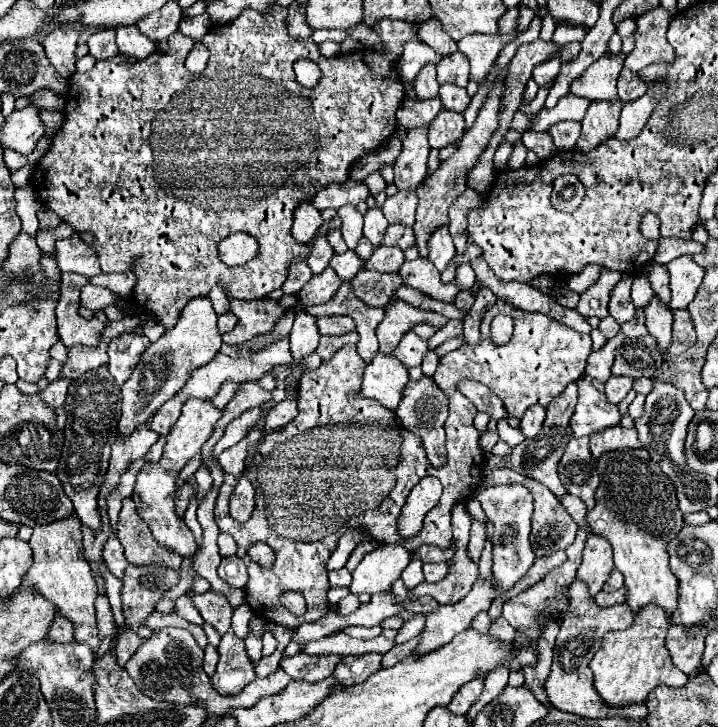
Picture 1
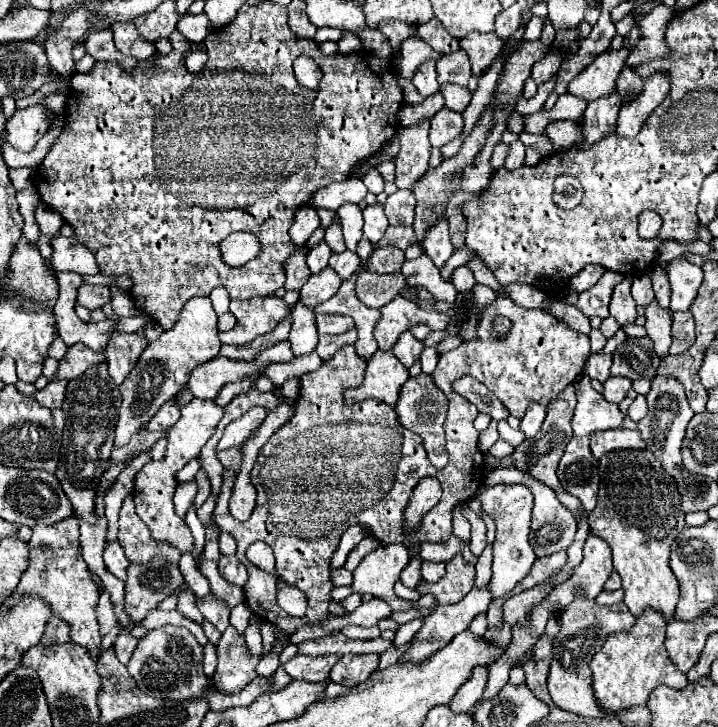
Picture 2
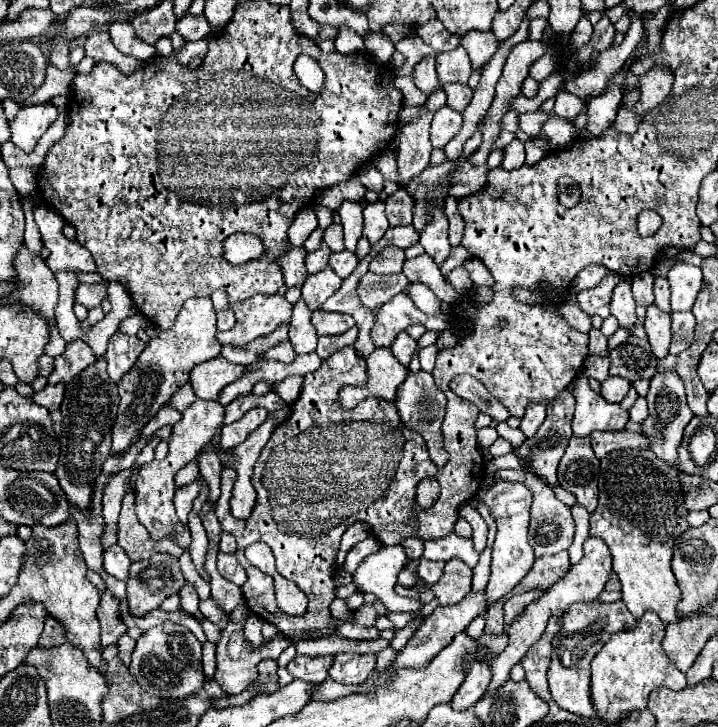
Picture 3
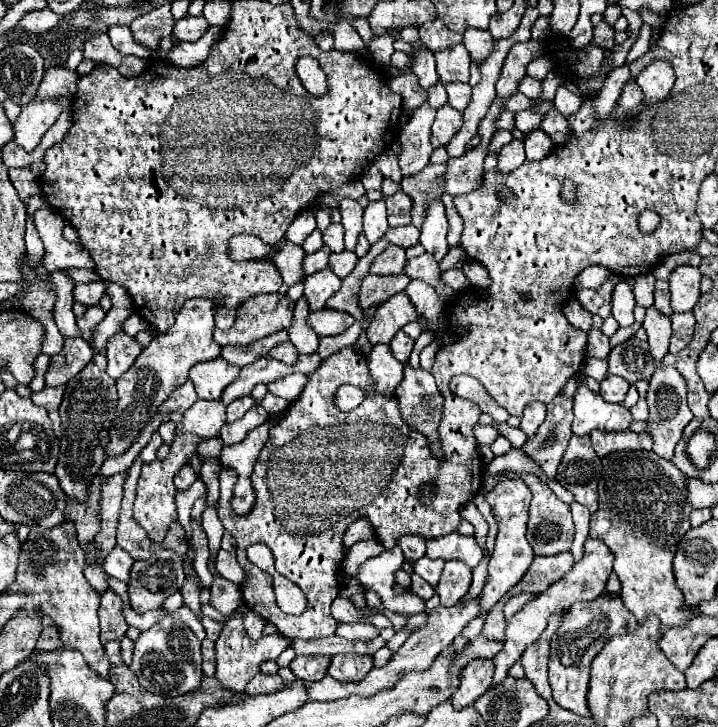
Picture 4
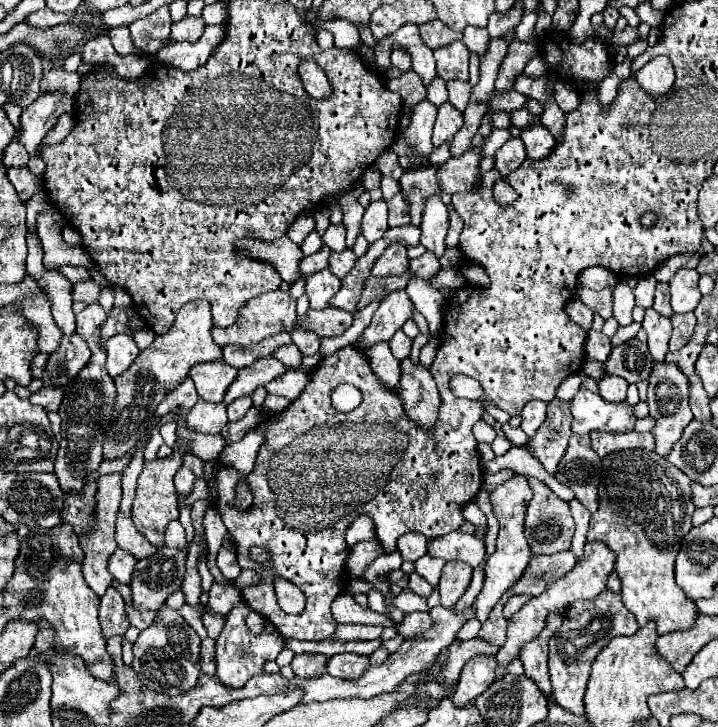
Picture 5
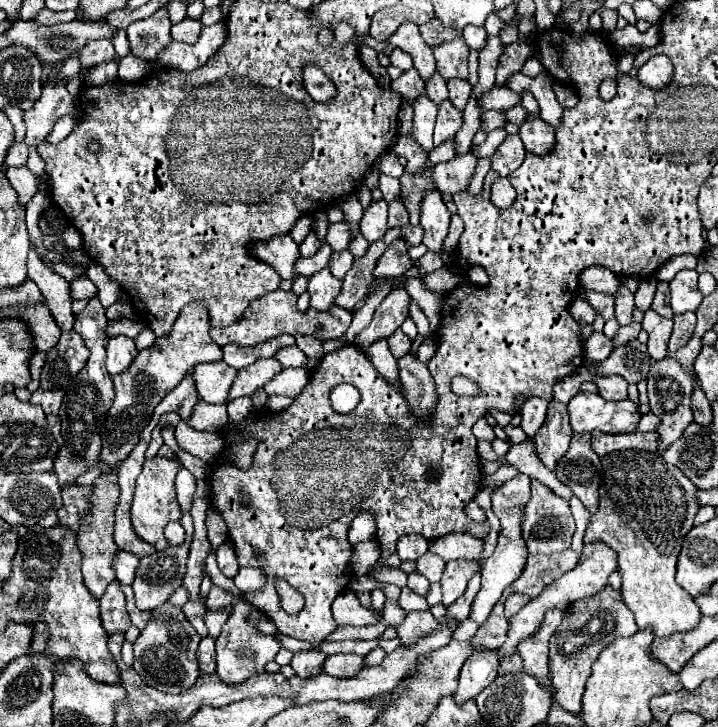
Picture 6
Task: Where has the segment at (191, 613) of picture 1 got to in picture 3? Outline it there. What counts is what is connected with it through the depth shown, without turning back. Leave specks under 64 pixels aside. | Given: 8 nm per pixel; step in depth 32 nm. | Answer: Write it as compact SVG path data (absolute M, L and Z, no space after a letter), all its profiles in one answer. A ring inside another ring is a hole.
M184 584L184 588L178 592L180 594L180 600L182 600L182 610L186 610L186 612L190 612L190 614L194 614L198 620L202 620L202 616L200 616L200 608L198 608L198 604L200 604L200 598L198 598L198 594L196 594L196 588L192 586L192 584Z

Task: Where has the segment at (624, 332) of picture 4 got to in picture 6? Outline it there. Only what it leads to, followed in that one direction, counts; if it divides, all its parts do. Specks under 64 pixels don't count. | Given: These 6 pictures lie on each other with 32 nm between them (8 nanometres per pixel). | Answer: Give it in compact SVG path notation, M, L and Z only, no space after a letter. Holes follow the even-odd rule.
M632 322L628 326L622 326L616 336L614 336L614 346L622 346L622 344L628 344L630 340L636 340L640 334L640 322Z

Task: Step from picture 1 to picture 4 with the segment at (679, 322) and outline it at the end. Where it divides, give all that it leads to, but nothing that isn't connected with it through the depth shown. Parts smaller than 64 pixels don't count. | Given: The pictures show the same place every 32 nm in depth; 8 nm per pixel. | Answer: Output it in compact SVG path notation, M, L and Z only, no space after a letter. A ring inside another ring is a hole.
M684 312L684 314L672 314L672 340L670 340L670 352L680 352L690 340L694 332L694 314Z

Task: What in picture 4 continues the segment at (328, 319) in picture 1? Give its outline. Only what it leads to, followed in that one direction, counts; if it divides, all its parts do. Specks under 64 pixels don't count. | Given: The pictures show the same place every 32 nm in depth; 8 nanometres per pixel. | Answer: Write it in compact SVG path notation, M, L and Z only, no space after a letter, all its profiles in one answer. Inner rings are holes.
M330 308L316 310L308 314L308 326L318 334L318 336L336 336L348 330L354 324L354 318L346 312L336 312Z

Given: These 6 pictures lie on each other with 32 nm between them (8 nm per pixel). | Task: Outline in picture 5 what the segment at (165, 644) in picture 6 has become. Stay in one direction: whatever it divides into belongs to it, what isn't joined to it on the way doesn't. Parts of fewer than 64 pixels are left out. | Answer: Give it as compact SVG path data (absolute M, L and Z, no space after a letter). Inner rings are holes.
M166 604L158 610L162 616L152 626L140 632L138 640L134 642L134 662L132 668L138 672L144 686L160 692L160 688L170 690L172 686L180 690L190 690L196 686L198 670L200 670L200 638L192 630L192 626L180 616L178 610L168 608Z

